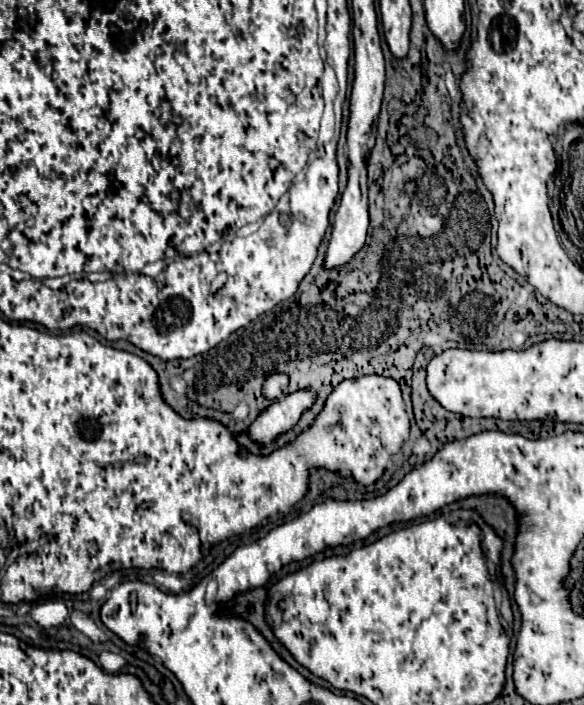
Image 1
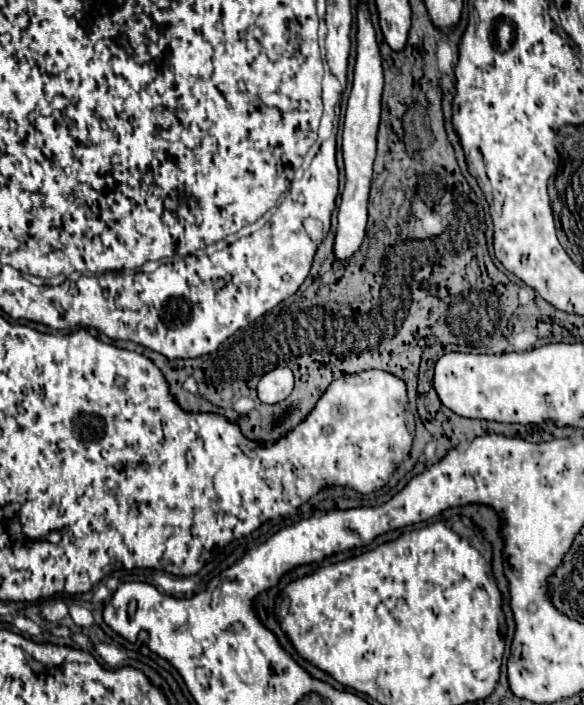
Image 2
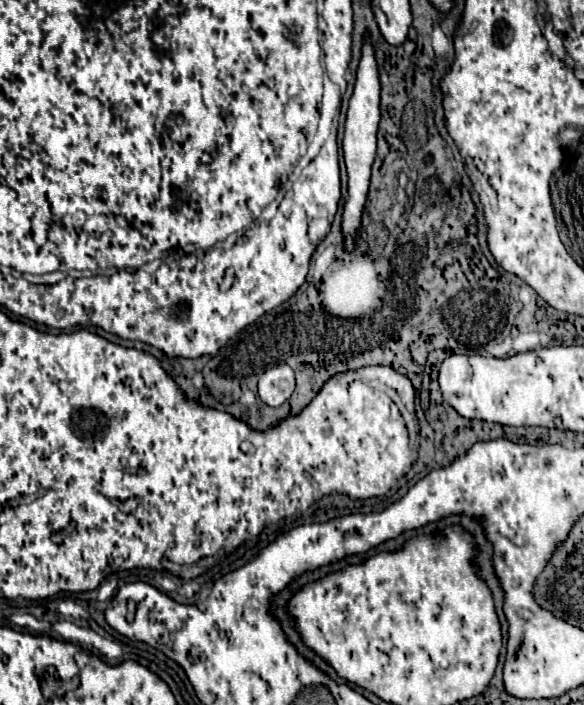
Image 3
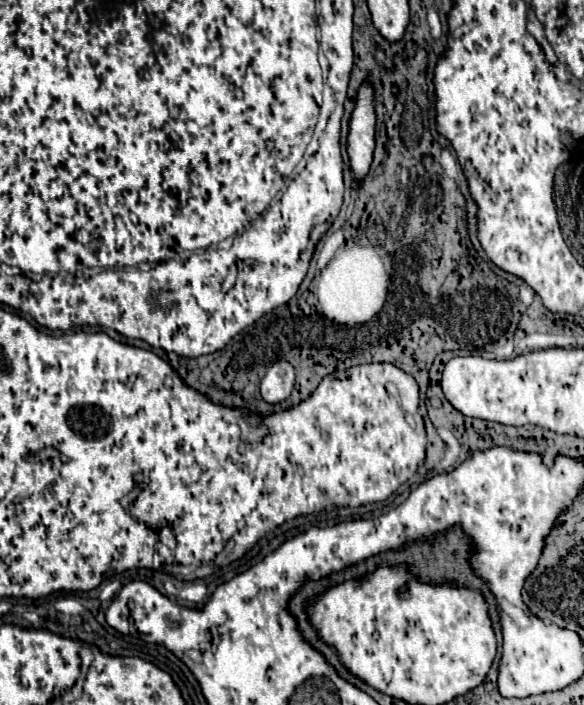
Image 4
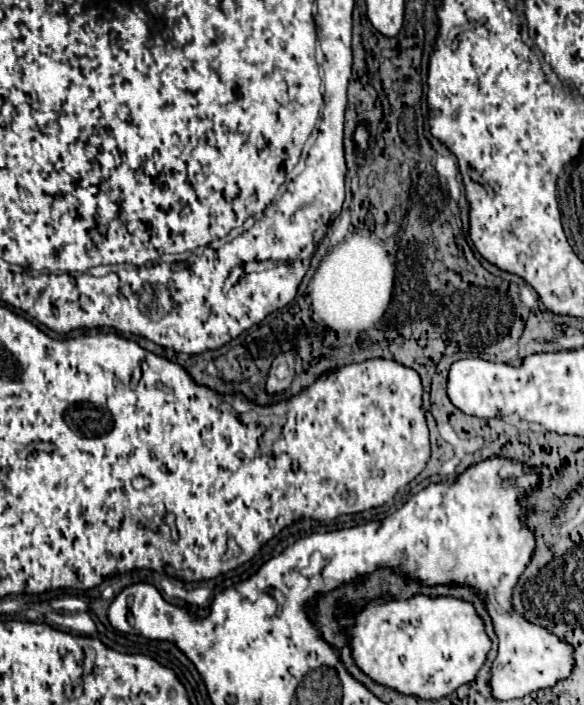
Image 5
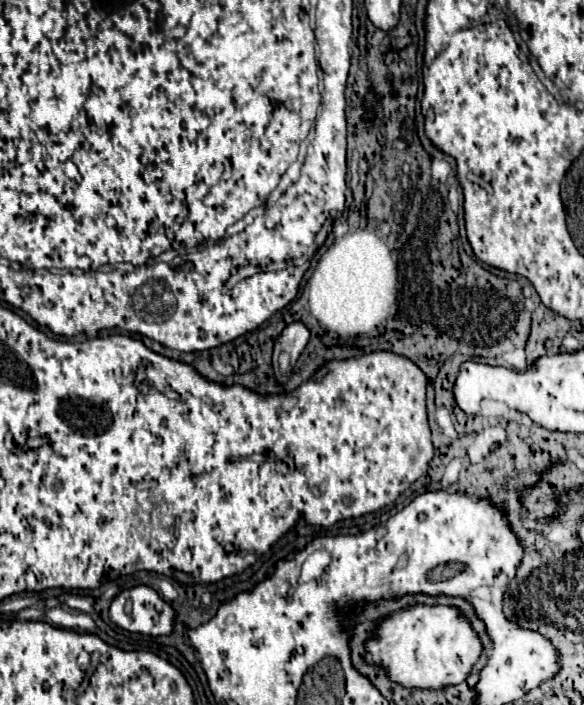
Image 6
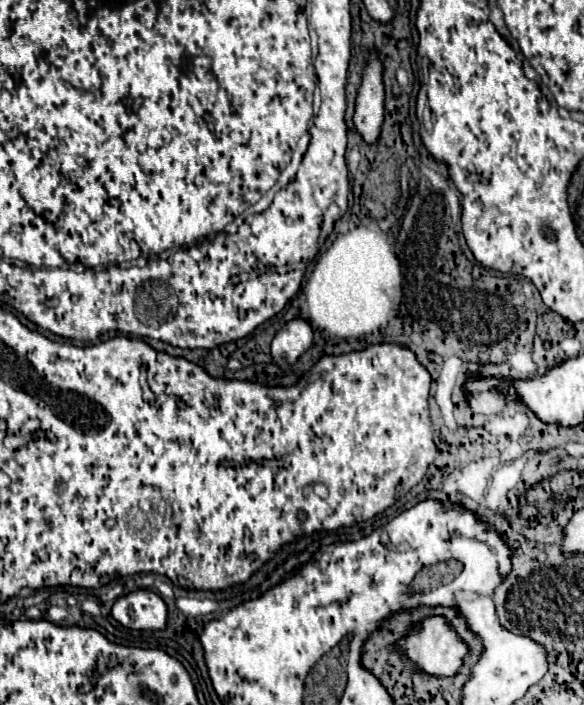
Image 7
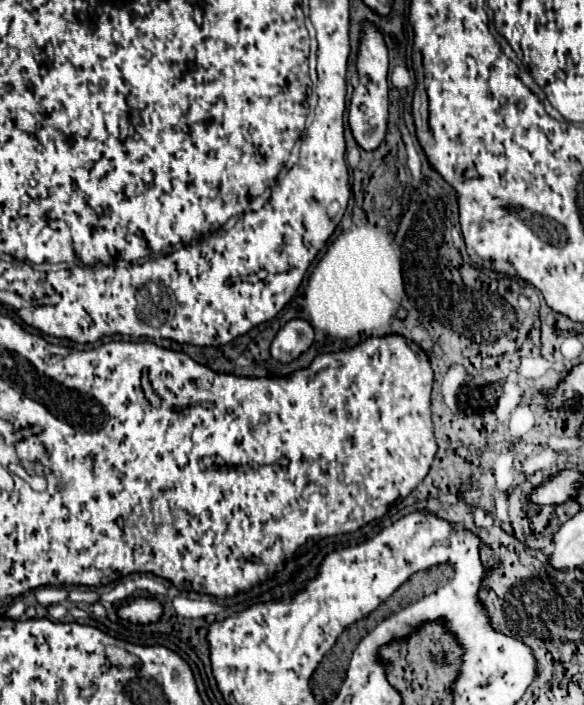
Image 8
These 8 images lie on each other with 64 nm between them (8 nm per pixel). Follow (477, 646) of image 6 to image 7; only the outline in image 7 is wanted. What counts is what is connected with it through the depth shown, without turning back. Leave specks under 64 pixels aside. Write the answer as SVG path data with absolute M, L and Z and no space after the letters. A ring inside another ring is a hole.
M426 616L418 624L412 624L408 632L404 632L396 640L396 650L400 656L404 656L410 664L414 664L420 672L428 676L438 678L450 678L456 676L470 652L468 644L456 634L456 630L448 624L446 616Z

